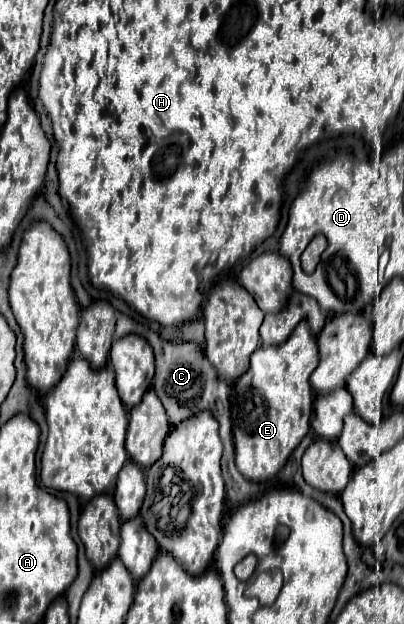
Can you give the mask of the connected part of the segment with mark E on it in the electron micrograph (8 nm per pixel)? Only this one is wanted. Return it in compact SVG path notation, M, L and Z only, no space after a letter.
M306 319L296 325L294 333L280 345L260 345L252 357L248 371L234 383L234 391L230 395L232 401L232 435L236 445L236 467L250 481L266 481L272 479L286 463L290 453L302 441L302 437L310 429L314 389L310 385L310 373L318 365L318 343Z

